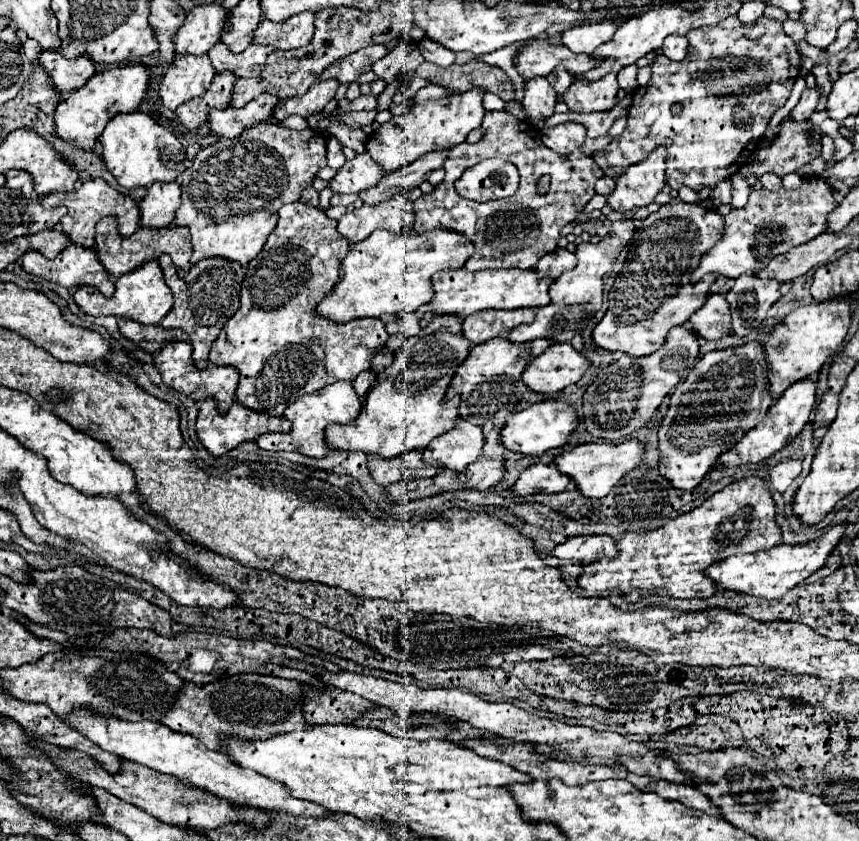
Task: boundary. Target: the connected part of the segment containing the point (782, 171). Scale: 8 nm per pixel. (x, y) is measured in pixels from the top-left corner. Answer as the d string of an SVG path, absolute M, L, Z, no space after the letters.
M786 119L784 123L780 123L780 127L782 131L778 139L774 139L770 147L762 149L756 155L756 161L744 163L740 167L740 173L744 177L748 175L762 177L764 173L776 173L784 177L788 173L796 173L802 165L820 155L820 145L812 145L810 135L806 133L810 121L790 123L790 119Z

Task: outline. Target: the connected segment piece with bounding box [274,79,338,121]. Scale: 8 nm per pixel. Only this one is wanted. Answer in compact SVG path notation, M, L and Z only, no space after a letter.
M330 79L318 81L318 83L314 83L314 87L306 95L290 97L286 103L284 103L284 99L278 101L278 105L274 107L274 119L284 121L286 117L290 117L294 113L302 115L302 117L316 115L328 105L328 101L334 99L336 89L338 89L338 83L334 83Z

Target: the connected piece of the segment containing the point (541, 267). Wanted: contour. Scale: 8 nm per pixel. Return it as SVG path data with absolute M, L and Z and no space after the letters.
M558 249L550 255L544 255L538 265L536 265L536 273L540 279L558 279L562 275L562 271L570 271L574 269L574 265L578 263L576 255L570 253L568 249Z

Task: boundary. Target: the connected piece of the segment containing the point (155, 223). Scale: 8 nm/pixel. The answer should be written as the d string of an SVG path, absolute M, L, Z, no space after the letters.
M154 183L148 195L138 203L140 225L148 229L166 229L174 221L174 213L180 207L178 183L166 183L166 187Z

